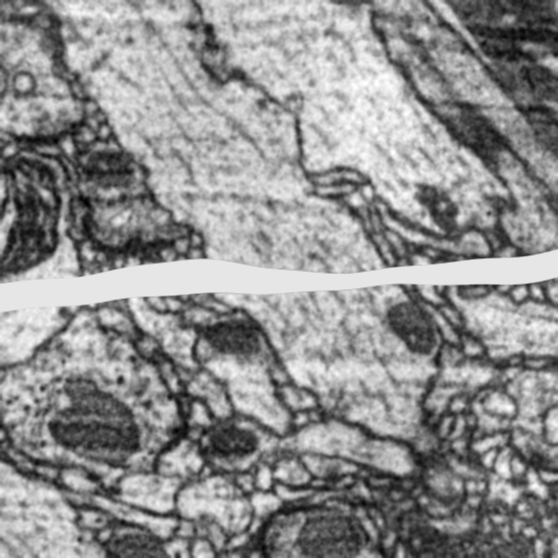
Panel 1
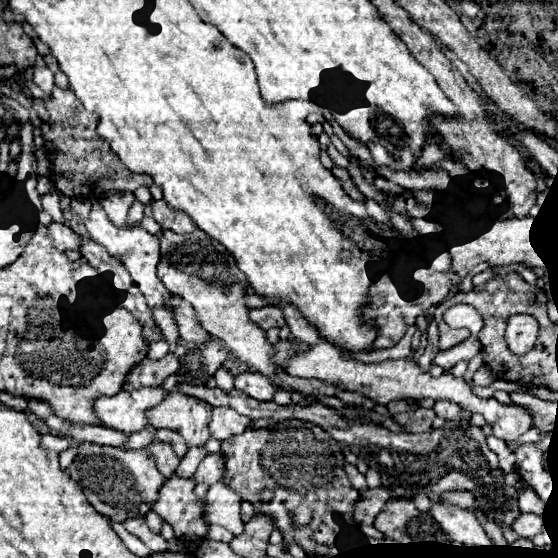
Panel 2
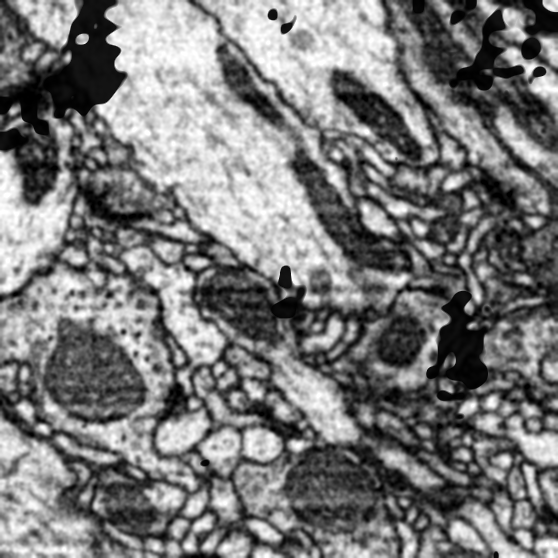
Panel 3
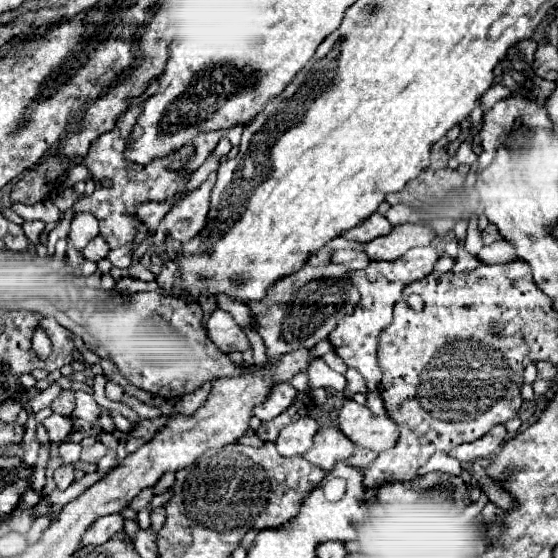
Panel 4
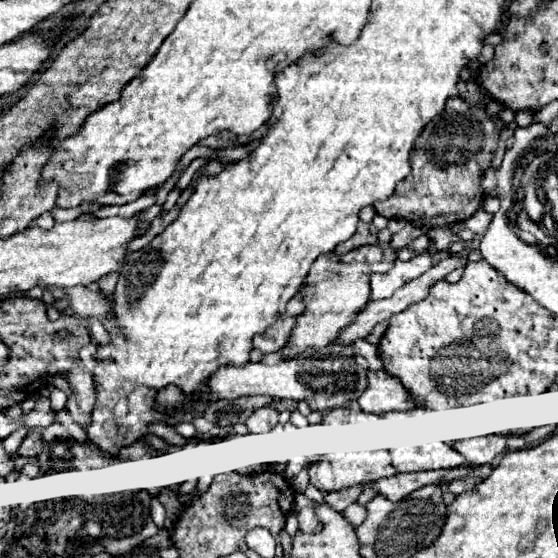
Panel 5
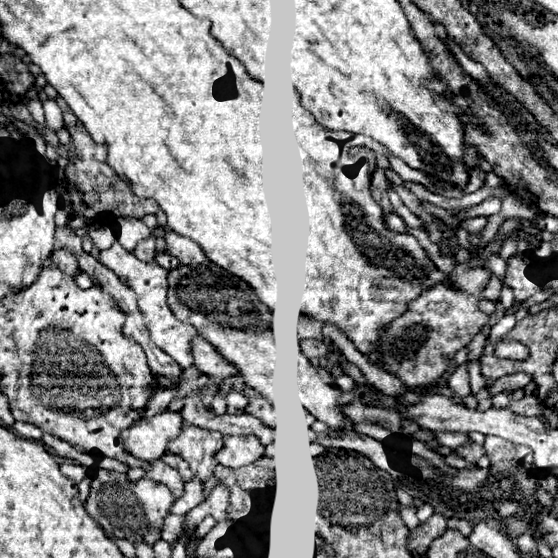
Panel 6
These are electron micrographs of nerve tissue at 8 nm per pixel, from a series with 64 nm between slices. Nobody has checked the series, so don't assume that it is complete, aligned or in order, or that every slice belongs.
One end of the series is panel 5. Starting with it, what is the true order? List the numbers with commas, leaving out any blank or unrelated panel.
5, 1, 2, 6, 3, 4

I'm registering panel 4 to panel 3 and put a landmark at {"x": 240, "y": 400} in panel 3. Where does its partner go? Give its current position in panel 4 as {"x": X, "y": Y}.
{"x": 317, "y": 400}

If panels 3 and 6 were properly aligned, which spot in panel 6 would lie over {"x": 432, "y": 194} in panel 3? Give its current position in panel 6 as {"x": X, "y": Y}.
{"x": 453, "y": 195}

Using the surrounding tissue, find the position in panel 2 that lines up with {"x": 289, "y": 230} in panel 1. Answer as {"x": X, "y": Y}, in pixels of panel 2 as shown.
{"x": 249, "y": 170}

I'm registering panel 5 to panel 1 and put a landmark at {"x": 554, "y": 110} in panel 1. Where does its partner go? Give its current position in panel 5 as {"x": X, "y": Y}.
{"x": 14, "y": 64}

